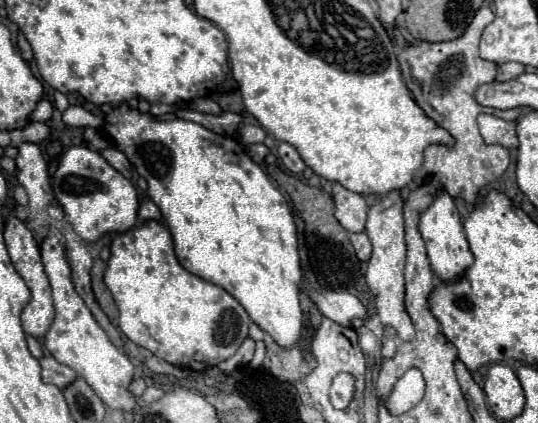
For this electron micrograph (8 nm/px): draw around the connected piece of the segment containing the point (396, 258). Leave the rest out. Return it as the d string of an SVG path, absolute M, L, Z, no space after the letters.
M391 191L385 197L381 197L373 207L369 207L367 213L367 235L373 243L373 253L367 263L367 285L375 293L377 301L377 313L383 325L391 325L397 329L399 341L411 341L415 337L413 323L403 307L403 269L405 269L405 227L403 227L403 199L401 191Z

